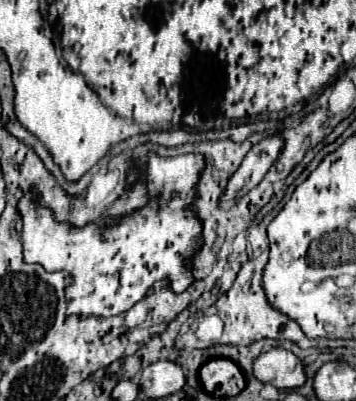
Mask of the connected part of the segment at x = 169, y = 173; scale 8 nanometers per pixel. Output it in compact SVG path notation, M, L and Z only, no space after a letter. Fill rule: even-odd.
M149 152L145 166L135 166L127 172L129 186L137 180L145 182L149 202L111 226L91 222L77 228L69 222L59 222L51 208L41 204L37 192L25 194L17 204L17 212L23 220L23 262L41 264L47 272L65 270L71 274L73 280L65 292L67 314L77 314L81 318L105 318L127 312L151 292L155 282L167 278L175 294L185 292L195 280L191 274L193 256L203 246L203 224L191 210L197 198L195 186L203 168L205 158L201 154L163 158Z

